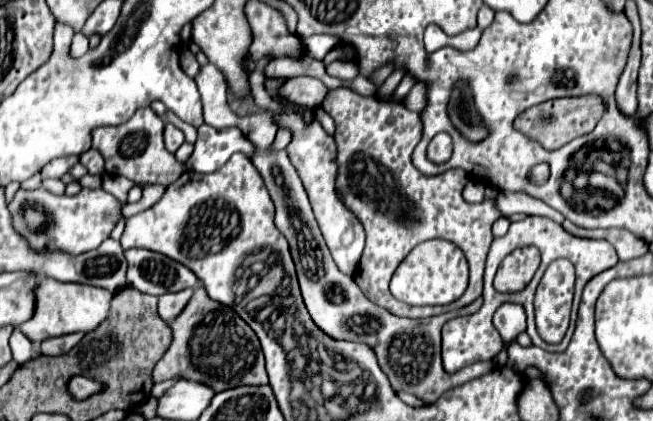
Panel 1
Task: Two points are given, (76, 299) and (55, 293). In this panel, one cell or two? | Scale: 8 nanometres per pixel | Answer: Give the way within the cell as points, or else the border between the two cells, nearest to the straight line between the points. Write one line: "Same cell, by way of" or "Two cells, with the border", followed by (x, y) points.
Same cell, by way of (63, 301)

